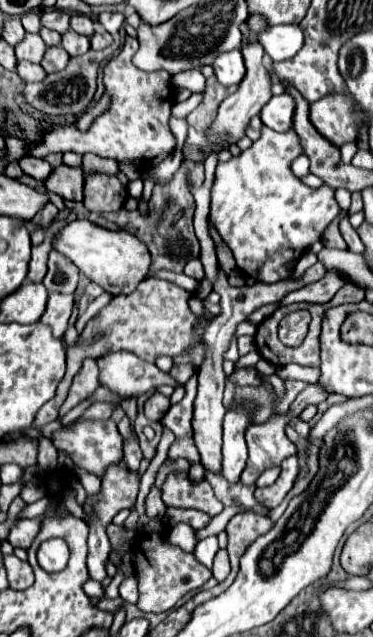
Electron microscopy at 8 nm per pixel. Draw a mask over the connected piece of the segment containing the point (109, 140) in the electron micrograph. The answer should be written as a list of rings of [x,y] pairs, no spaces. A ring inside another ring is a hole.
[[[126,37],[126,43],[118,57],[110,59],[104,67],[104,87],[110,95],[110,107],[92,121],[86,133],[80,133],[76,127],[56,127],[48,133],[46,141],[31,145],[30,156],[45,158],[48,153],[76,152],[96,153],[98,157],[110,157],[114,161],[132,163],[138,171],[158,165],[174,151],[174,137],[168,129],[174,107],[174,89],[170,85],[172,75],[166,71],[142,71],[132,63],[132,57],[138,49],[136,37]]]

